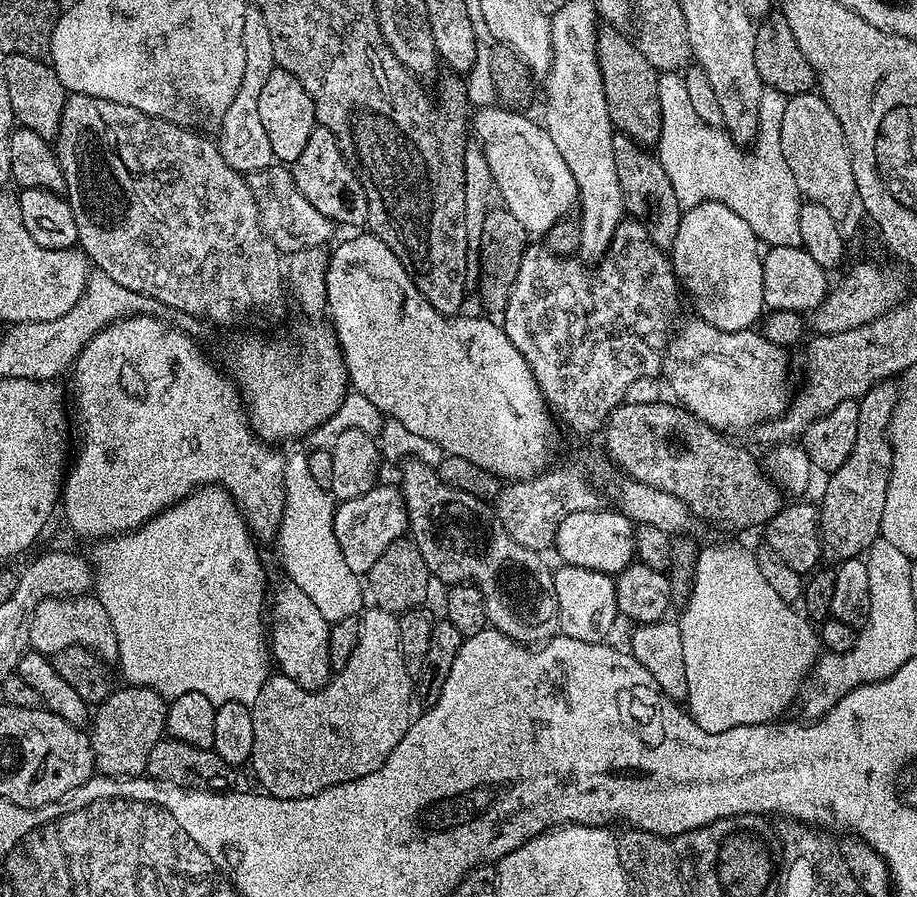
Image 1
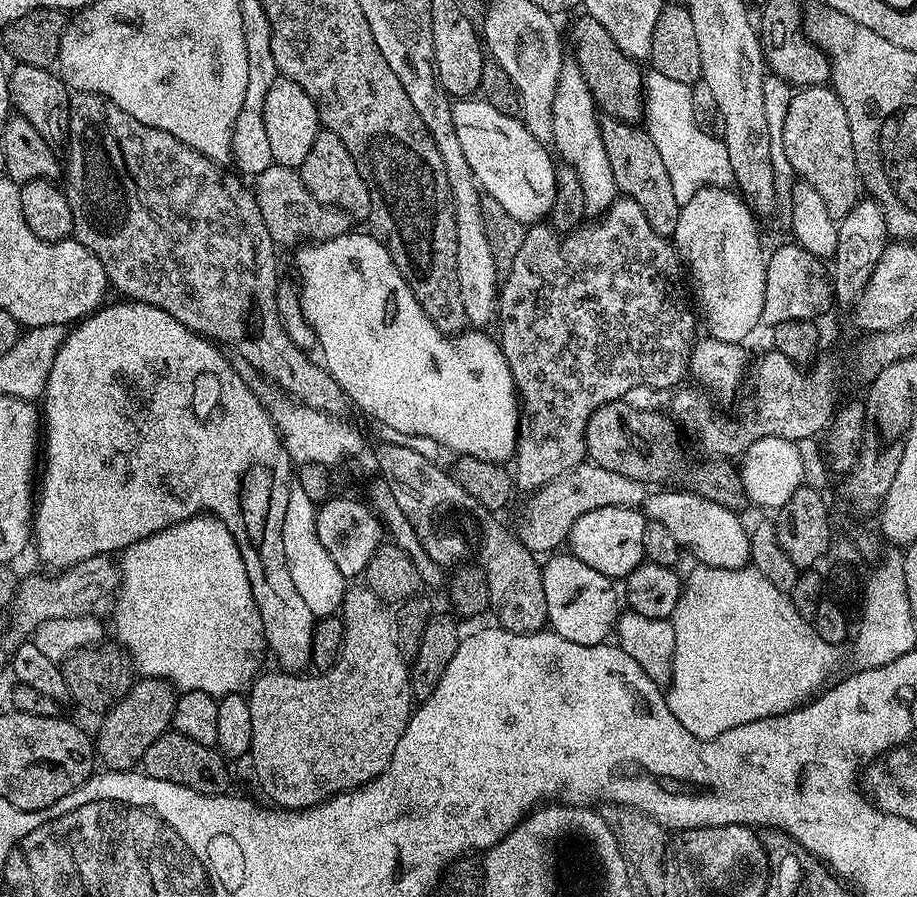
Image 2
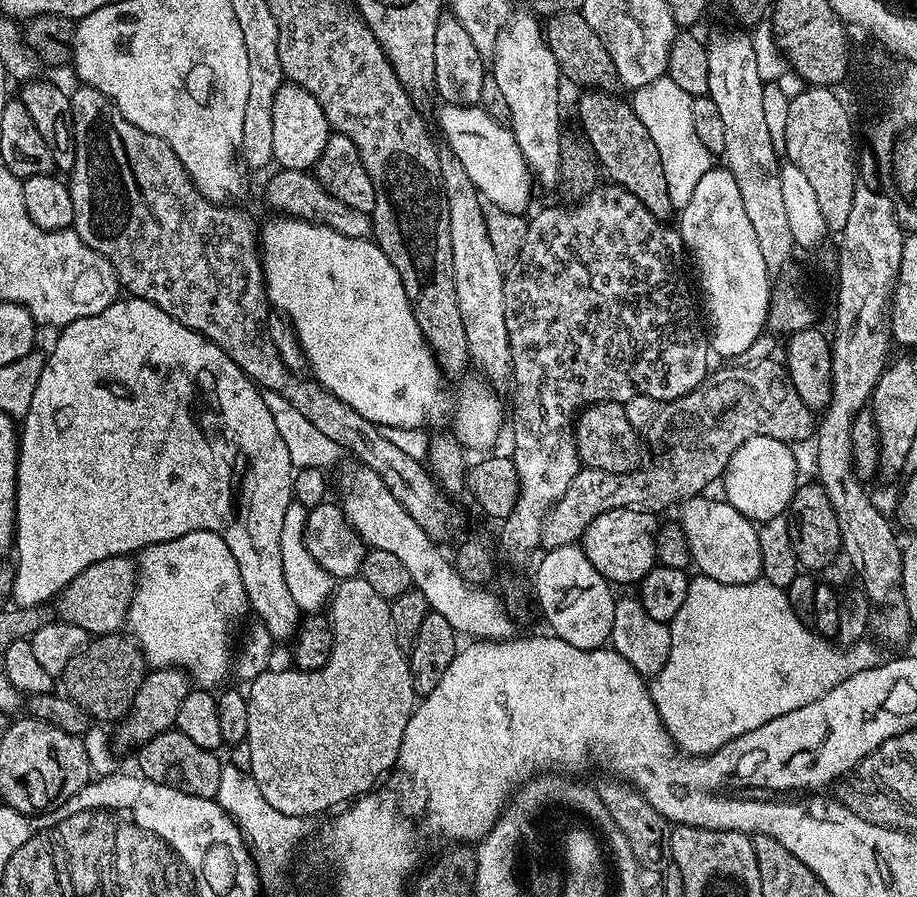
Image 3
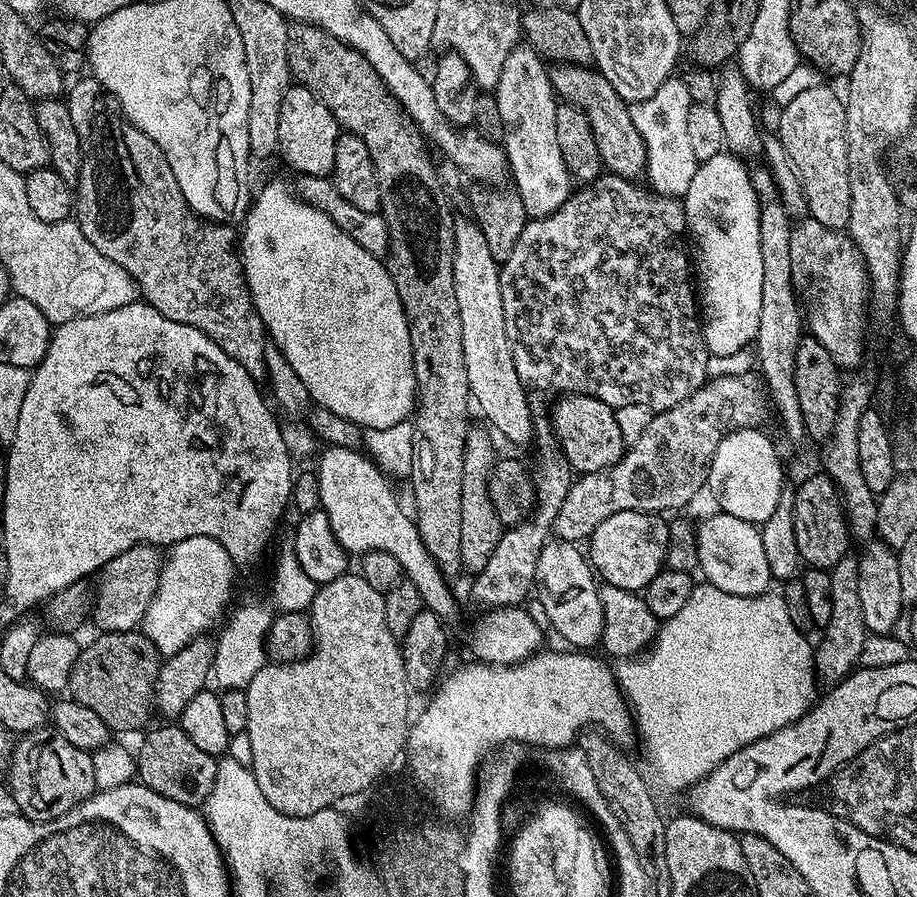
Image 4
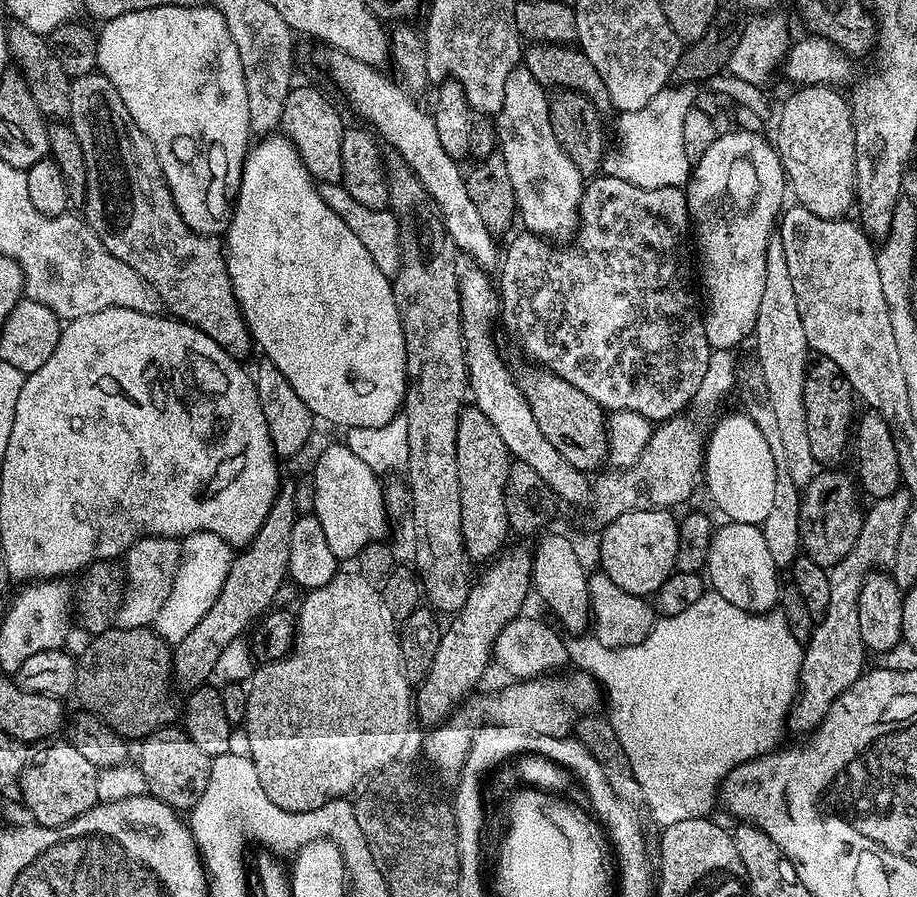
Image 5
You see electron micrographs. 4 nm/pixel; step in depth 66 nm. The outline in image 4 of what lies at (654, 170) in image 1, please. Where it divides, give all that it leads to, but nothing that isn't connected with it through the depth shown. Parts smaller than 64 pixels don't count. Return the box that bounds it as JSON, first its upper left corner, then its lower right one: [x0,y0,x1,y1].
[548,63,648,181]

